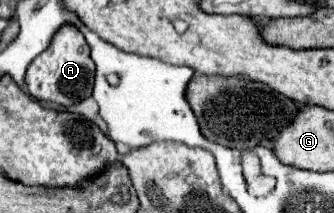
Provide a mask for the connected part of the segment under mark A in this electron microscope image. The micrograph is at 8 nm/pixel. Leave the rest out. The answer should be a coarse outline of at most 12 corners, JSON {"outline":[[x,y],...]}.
{"outline":[[64,24],[26,70],[28,94],[72,106],[92,94],[94,60]]}

